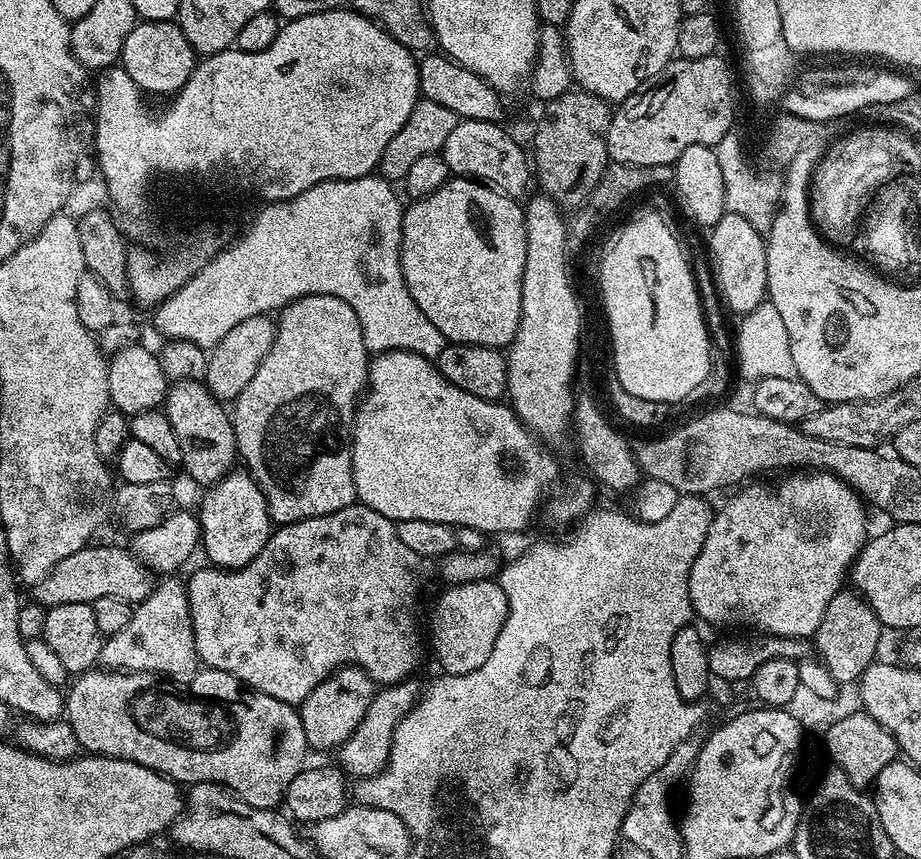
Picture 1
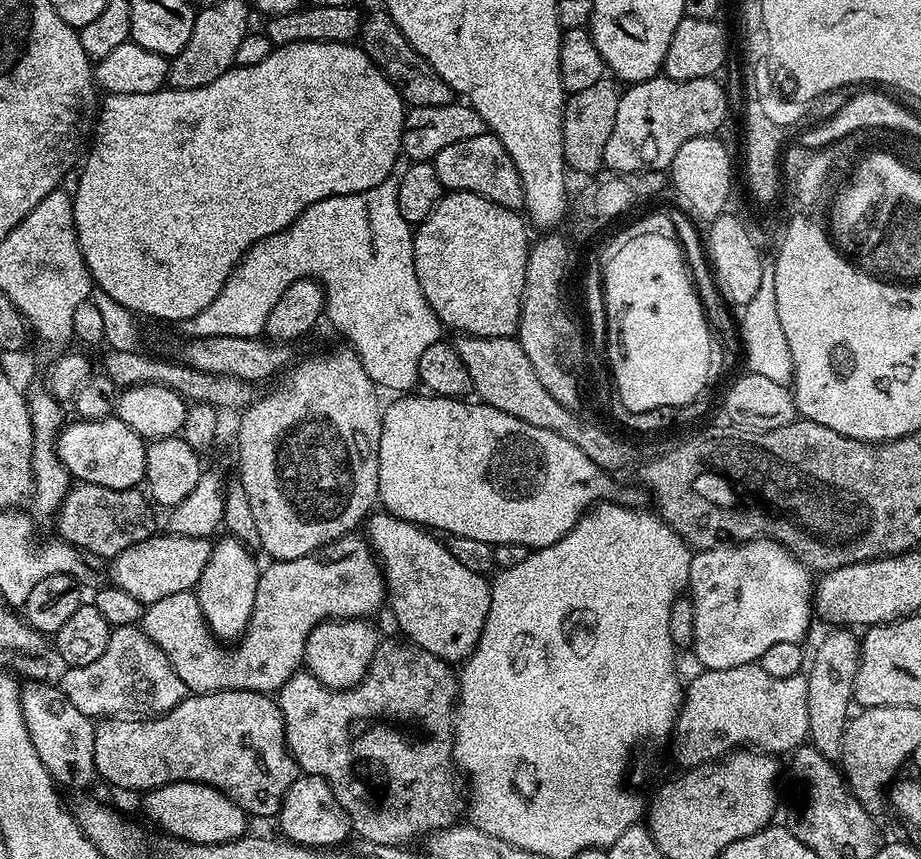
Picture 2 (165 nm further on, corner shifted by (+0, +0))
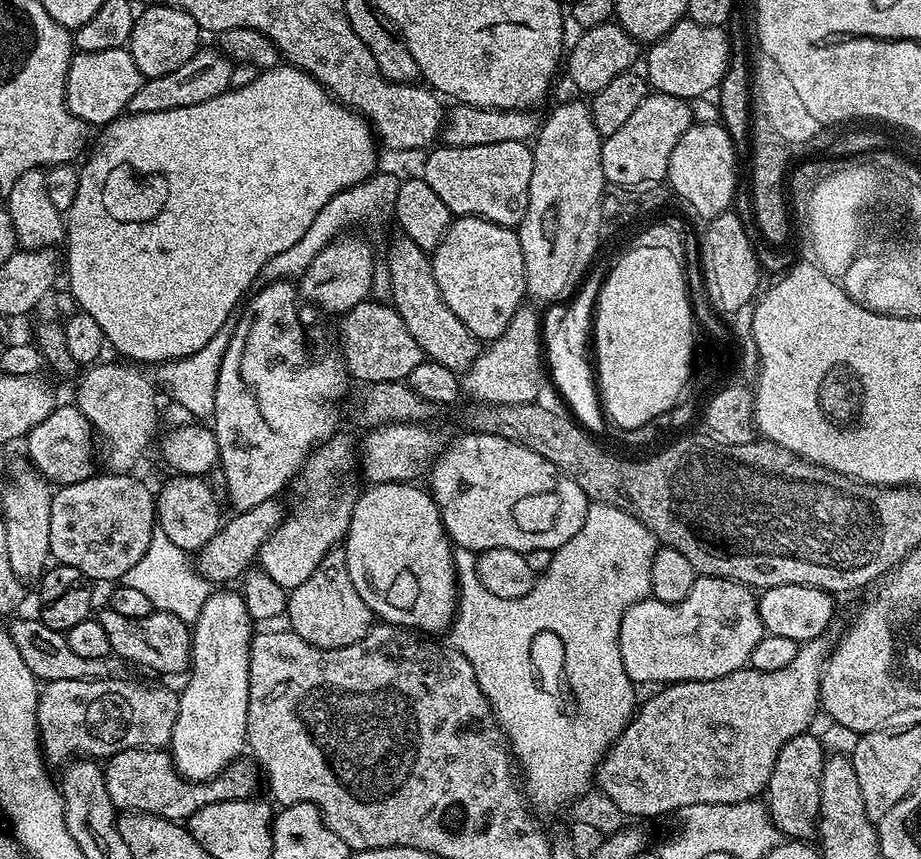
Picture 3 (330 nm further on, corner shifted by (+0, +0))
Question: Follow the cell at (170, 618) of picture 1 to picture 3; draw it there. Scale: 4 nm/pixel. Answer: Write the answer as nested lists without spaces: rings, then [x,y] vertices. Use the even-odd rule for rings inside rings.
[[[96,679],[50,680],[40,688],[36,725],[49,765],[63,765],[73,754],[107,758],[131,748],[167,749],[171,745],[180,705],[175,691],[172,693],[160,684],[139,684],[136,680]]]

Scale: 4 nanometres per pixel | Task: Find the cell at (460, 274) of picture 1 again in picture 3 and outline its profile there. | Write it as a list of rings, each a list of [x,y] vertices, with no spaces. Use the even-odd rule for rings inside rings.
[[[462,216],[453,219],[452,225],[431,253],[434,279],[438,282],[441,298],[458,314],[458,318],[481,342],[497,340],[510,326],[510,318],[520,309],[526,296],[524,286],[524,263],[522,262],[522,246],[519,235],[513,229],[503,228],[489,220],[477,216]]]

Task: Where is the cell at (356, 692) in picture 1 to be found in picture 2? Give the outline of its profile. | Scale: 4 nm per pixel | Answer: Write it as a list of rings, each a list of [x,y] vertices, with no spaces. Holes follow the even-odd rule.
[[[367,619],[325,620],[312,631],[308,641],[304,643],[304,658],[307,671],[318,678],[323,688],[355,688],[364,680],[378,647],[378,639],[376,640],[368,624],[371,623]]]

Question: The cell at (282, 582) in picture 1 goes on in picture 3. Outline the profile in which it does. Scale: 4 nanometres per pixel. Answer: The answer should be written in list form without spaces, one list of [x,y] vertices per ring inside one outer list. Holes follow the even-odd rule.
[[[105,607],[98,619],[102,630],[110,638],[113,653],[132,664],[141,664],[144,668],[153,668],[156,672],[183,673],[189,667],[192,658],[192,633],[189,625],[174,614],[153,610],[146,618],[122,618],[114,610]]]

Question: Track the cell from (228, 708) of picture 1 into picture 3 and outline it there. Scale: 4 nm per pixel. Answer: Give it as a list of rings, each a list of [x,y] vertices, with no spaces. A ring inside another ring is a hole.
[[[131,748],[107,757],[103,765],[106,790],[112,804],[121,813],[145,812],[177,822],[187,821],[202,806],[227,800],[247,800],[255,797],[258,768],[251,759],[237,758],[213,780],[193,782],[184,779],[172,763],[172,757],[162,748]]]

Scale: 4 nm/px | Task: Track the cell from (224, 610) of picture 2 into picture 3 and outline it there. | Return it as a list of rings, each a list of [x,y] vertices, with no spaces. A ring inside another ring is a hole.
[[[216,590],[206,598],[192,633],[188,685],[179,693],[178,722],[170,745],[172,763],[186,780],[213,780],[245,751],[248,738],[250,646],[254,621],[239,591]]]

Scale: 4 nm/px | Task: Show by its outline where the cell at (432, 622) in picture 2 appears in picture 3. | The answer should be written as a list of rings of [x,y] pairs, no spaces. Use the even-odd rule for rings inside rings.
[[[412,482],[402,484],[373,484],[355,497],[356,505],[350,518],[348,535],[342,541],[350,582],[370,606],[373,617],[385,624],[415,630],[420,634],[447,633],[456,619],[458,603],[458,569],[454,545],[444,531],[440,507],[432,499],[431,491],[415,488]]]

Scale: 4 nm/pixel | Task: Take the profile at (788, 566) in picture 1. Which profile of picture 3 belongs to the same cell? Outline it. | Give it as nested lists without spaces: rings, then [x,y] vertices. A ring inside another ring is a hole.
[[[697,575],[690,594],[682,602],[677,604],[667,604],[649,598],[643,601],[642,608],[640,604],[631,604],[624,612],[622,618],[622,626],[620,627],[620,653],[622,654],[622,666],[626,666],[626,674],[632,679],[633,685],[641,686],[647,680],[653,680],[656,686],[667,686],[669,684],[681,684],[684,680],[713,680],[714,678],[722,678],[726,674],[736,672],[739,668],[745,667],[752,659],[752,651],[754,646],[758,646],[758,642],[765,636],[764,623],[760,617],[760,609],[758,607],[758,596],[753,589],[746,584],[737,584],[734,580],[727,580],[721,576],[701,576]],[[644,608],[644,612],[648,617],[640,620],[640,610]]]

